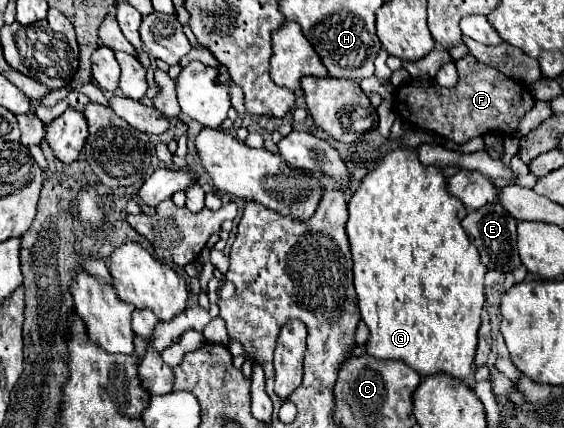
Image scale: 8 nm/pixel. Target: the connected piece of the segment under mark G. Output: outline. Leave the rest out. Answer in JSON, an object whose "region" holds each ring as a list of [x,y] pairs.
{"region":[[[406,148],[388,152],[376,170],[368,172],[348,202],[348,240],[354,262],[354,286],[362,320],[370,328],[366,352],[374,358],[404,360],[420,376],[446,372],[468,378],[476,352],[476,334],[484,306],[484,274],[478,248],[462,228],[466,206],[448,192],[448,180],[440,166],[422,166],[418,153]]]}

